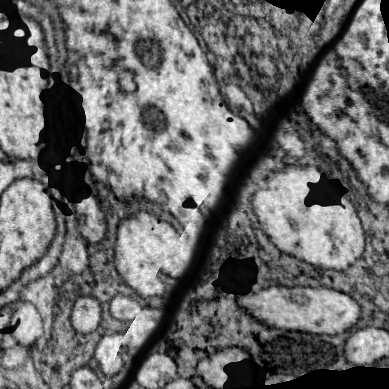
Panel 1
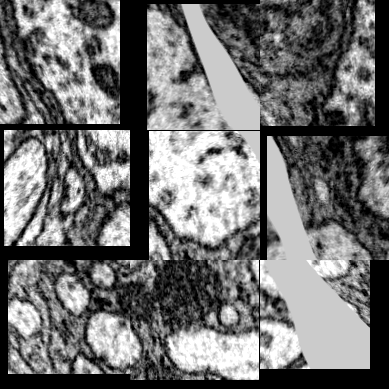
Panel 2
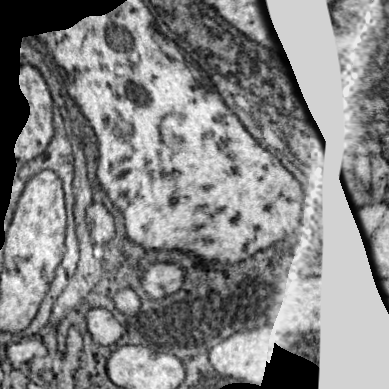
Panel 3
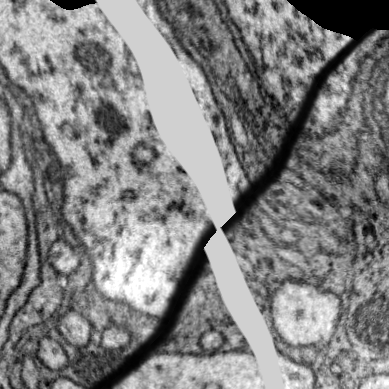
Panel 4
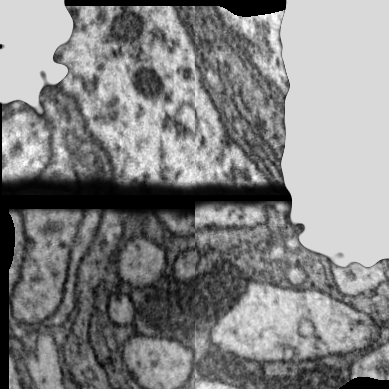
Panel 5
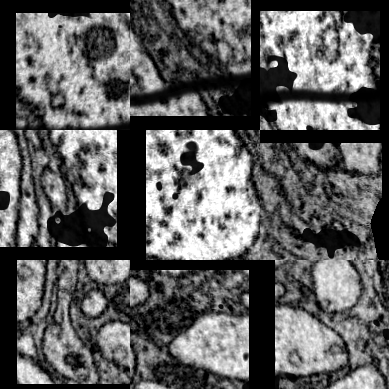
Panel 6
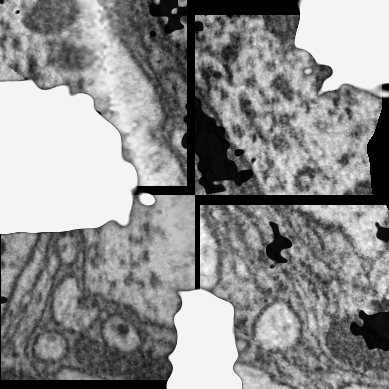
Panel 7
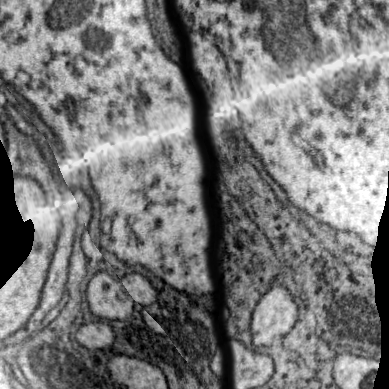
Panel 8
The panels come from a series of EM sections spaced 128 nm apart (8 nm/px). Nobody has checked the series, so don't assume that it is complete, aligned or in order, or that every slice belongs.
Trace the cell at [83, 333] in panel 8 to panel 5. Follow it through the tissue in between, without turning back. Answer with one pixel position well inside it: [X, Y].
[121, 309]

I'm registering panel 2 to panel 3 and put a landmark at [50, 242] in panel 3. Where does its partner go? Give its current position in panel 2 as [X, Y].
[15, 210]

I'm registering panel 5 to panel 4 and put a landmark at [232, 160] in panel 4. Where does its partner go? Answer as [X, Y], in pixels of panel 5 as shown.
[233, 139]

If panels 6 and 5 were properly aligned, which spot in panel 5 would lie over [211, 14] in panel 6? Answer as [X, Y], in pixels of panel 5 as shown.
[246, 23]

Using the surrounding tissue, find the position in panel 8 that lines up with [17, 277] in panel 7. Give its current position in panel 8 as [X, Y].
[51, 268]

